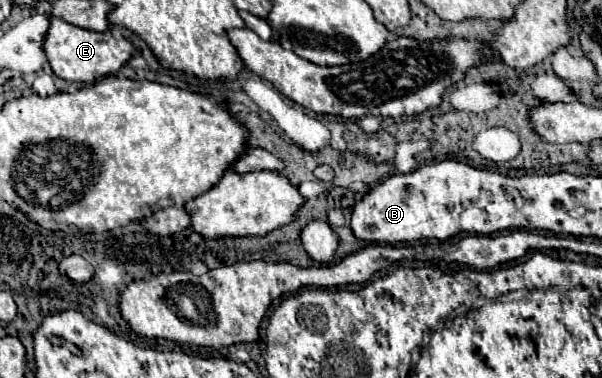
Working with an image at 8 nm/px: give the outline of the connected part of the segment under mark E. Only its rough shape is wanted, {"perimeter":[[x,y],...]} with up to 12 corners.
{"perimeter":[[57,17],[45,55],[57,77],[93,83],[135,53],[131,39]]}

